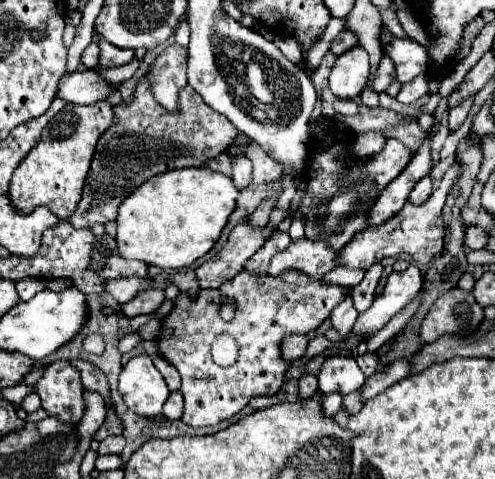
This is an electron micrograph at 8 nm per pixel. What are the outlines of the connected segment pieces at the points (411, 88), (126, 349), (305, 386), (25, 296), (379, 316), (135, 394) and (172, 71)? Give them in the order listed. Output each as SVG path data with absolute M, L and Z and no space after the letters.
M417 76L417 78L413 78L409 84L405 84L405 86L401 88L401 92L397 94L397 100L403 102L403 104L409 104L409 102L415 102L415 100L419 100L421 96L425 96L427 90L429 90L427 78L425 78L425 76Z
M137 333L125 335L123 338L120 339L118 349L121 355L129 353L133 348L135 348L141 338Z
M305 374L299 380L299 396L301 398L311 398L317 394L317 378L313 374Z
M23 278L17 284L17 292L21 296L21 300L29 300L33 298L37 292L41 292L45 288L45 280L37 280L37 278Z
M409 266L405 272L393 272L385 284L383 294L375 298L369 310L359 314L353 332L361 334L363 338L375 334L391 320L391 316L395 316L419 294L421 286L423 286L423 274L419 272L417 266Z
M147 354L131 358L119 374L119 392L139 416L163 414L163 404L169 396L167 384Z
M171 44L151 66L149 80L151 90L157 102L165 106L167 110L177 108L177 94L187 84L187 50L179 44Z

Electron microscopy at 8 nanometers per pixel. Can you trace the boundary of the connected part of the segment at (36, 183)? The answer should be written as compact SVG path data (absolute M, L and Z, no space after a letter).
M95 102L89 106L69 104L45 126L39 144L21 160L9 182L9 200L17 212L31 214L37 206L47 206L57 218L75 214L81 200L85 176L101 134L111 126L113 110L109 102Z

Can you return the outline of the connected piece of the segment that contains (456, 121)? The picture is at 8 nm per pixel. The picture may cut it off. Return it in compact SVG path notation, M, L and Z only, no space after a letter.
M473 96L461 100L461 102L449 112L449 130L457 130L457 128L465 122L471 106L473 106Z

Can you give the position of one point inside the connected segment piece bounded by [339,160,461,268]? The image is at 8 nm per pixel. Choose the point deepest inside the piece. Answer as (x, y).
(416, 230)

